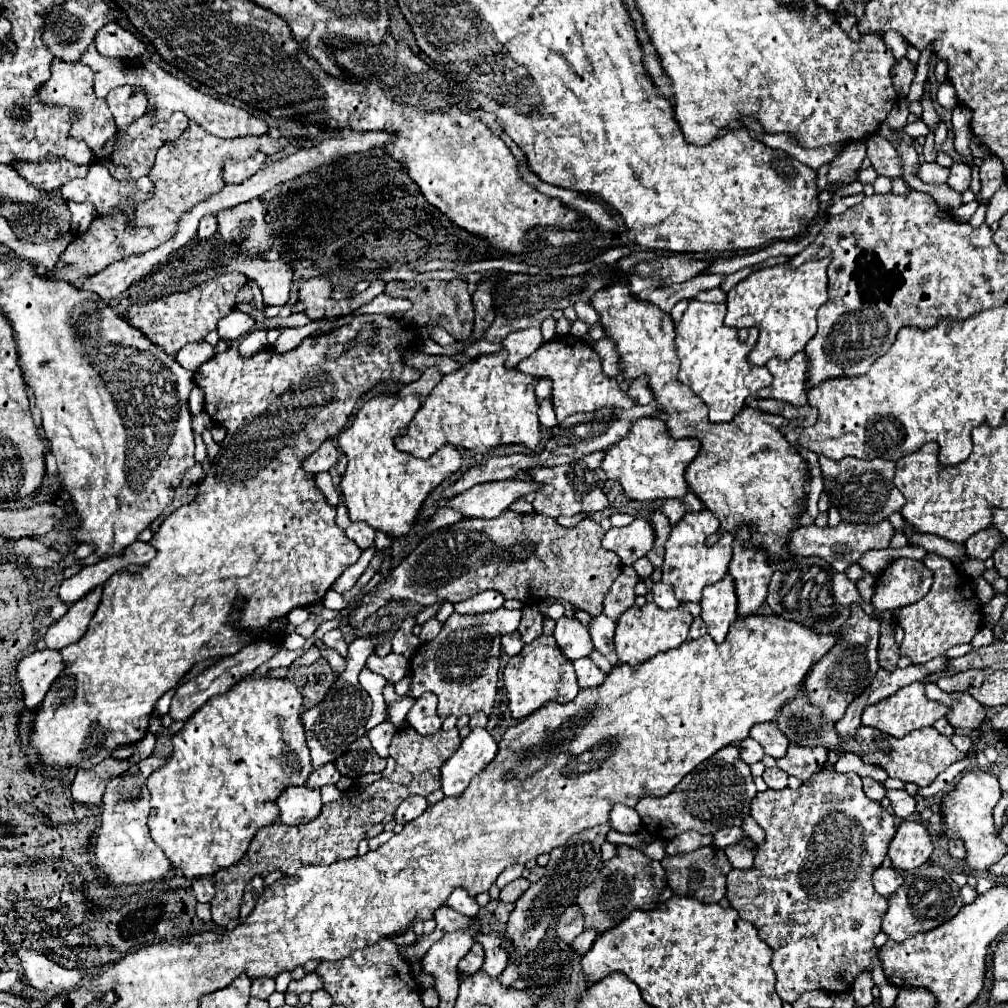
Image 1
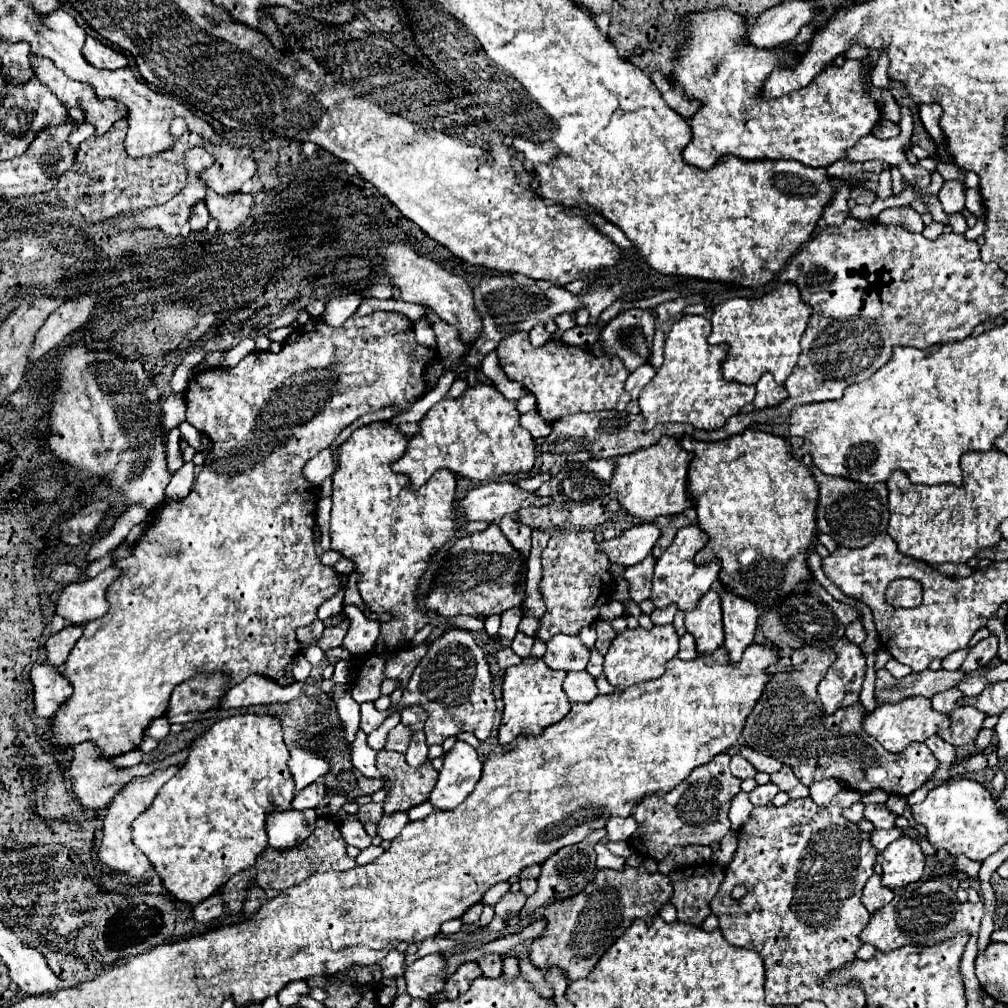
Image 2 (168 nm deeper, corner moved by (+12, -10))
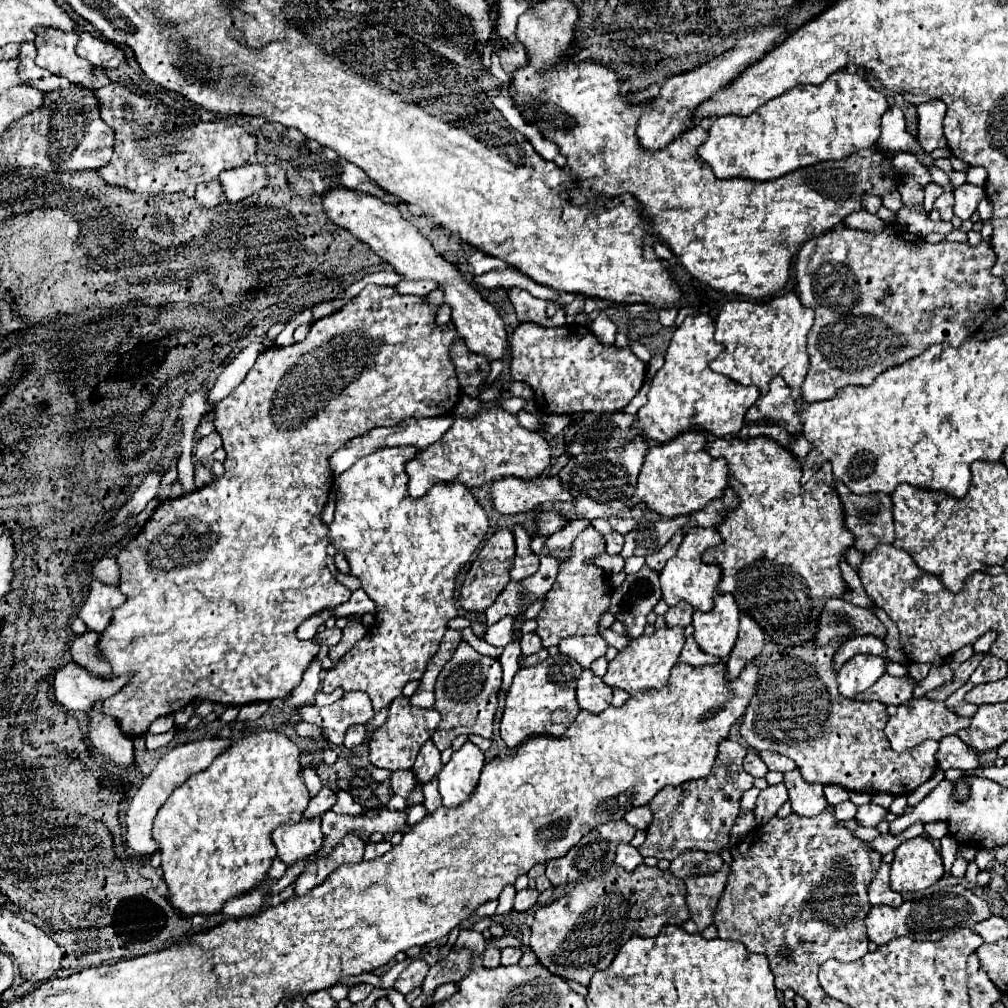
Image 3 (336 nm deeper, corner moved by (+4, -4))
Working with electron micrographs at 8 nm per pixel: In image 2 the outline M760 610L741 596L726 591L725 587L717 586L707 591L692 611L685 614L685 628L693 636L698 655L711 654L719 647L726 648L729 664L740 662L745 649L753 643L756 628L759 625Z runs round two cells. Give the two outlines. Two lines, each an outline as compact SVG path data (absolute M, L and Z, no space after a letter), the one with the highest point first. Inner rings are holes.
M717 586L722 602L722 617L724 624L724 643L729 664L740 662L745 649L753 643L756 628L759 625L760 610L741 596L726 591L725 587Z
M717 588L707 591L692 611L685 614L685 628L693 636L698 655L716 652L724 643L724 624L722 617L722 602Z

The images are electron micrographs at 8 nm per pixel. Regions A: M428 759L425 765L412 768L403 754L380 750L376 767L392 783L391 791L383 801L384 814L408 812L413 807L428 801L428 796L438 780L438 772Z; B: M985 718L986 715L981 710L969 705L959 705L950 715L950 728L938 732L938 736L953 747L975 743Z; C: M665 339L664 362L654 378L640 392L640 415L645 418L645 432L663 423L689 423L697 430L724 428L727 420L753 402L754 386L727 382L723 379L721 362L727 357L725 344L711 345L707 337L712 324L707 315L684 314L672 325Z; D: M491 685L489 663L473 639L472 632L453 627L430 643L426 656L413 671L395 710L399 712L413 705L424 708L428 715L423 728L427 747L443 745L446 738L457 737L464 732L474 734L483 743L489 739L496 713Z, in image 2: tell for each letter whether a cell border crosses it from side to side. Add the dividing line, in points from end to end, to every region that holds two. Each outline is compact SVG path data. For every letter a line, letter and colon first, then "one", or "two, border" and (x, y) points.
A: one
B: one
C: one
D: one

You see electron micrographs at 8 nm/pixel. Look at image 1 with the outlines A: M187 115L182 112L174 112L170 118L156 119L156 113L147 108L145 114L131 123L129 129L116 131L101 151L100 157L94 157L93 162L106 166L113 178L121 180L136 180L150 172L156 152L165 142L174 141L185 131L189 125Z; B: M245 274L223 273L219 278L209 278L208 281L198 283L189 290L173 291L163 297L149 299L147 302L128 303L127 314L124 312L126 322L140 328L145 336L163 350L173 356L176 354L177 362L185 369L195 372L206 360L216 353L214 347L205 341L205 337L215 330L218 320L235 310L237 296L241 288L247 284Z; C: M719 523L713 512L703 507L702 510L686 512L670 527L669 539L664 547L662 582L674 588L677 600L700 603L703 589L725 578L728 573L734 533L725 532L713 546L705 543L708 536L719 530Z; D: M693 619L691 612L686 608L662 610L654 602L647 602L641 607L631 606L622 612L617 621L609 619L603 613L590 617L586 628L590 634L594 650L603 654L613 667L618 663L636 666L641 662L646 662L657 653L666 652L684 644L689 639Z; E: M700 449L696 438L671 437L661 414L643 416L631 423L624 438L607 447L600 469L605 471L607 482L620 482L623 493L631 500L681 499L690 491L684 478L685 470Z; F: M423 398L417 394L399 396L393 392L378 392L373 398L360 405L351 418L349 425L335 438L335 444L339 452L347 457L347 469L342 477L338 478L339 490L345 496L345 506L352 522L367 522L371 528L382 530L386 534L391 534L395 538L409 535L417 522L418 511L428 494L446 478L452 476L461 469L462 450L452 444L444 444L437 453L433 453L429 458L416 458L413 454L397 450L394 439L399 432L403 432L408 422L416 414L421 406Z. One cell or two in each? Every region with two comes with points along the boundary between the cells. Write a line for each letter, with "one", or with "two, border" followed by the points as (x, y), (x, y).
A: one
B: two, border (203, 339), (185, 343), (176, 353)
C: one
D: two, border (616, 621), (613, 642), (618, 662)
E: one
F: one

